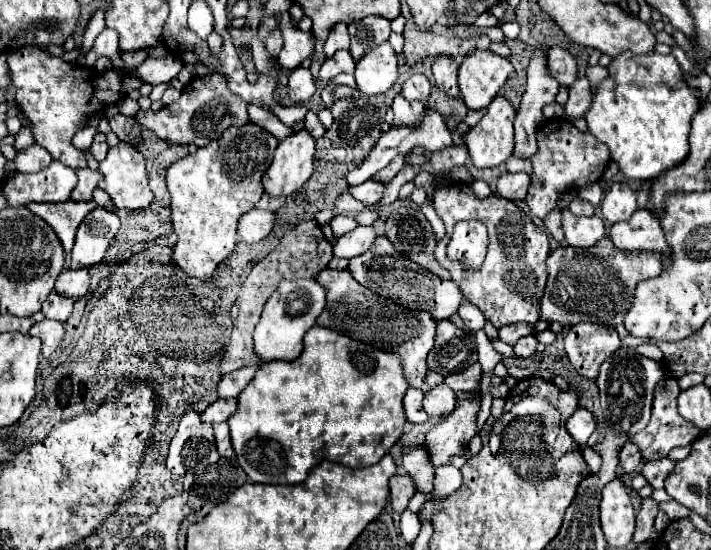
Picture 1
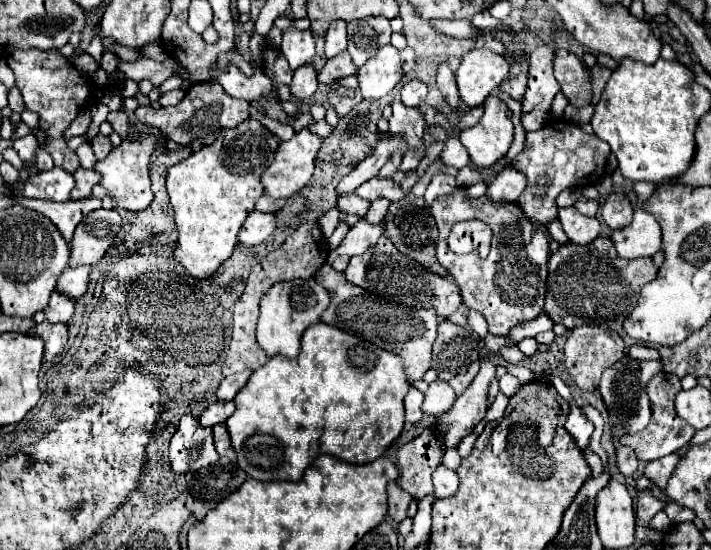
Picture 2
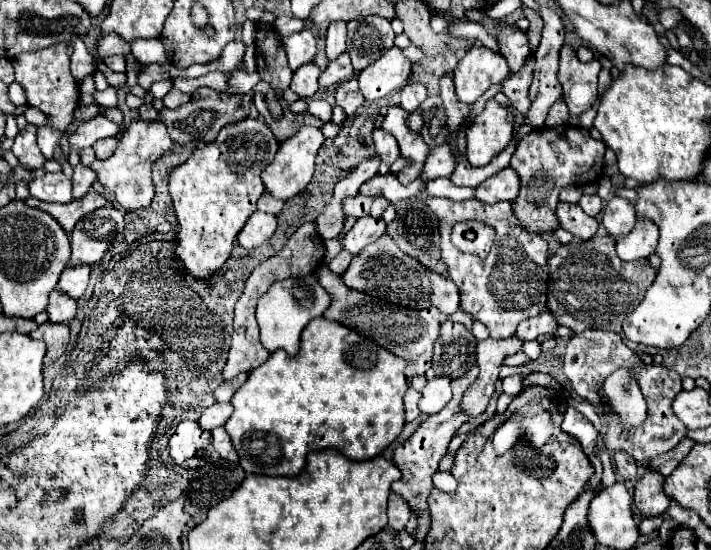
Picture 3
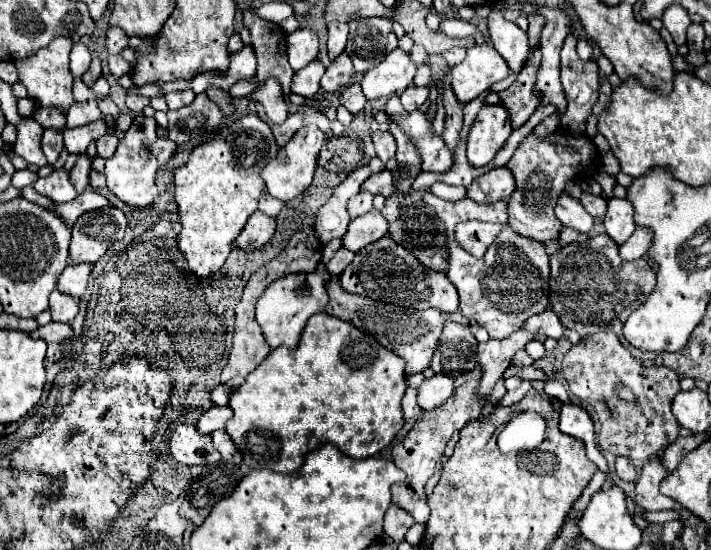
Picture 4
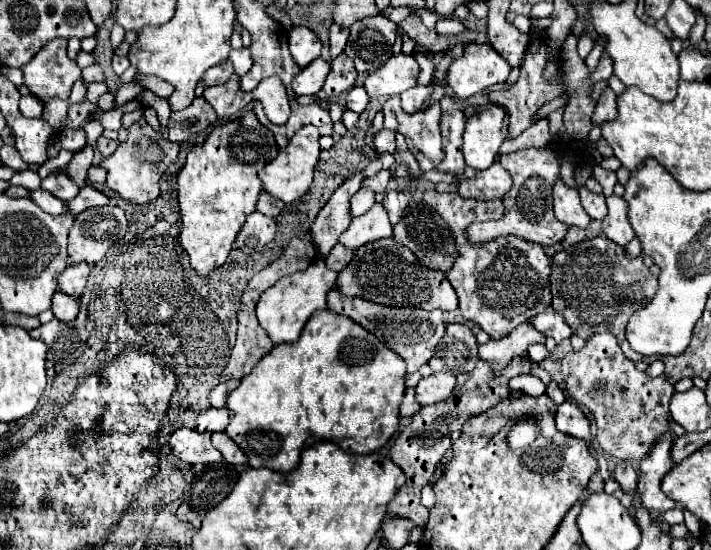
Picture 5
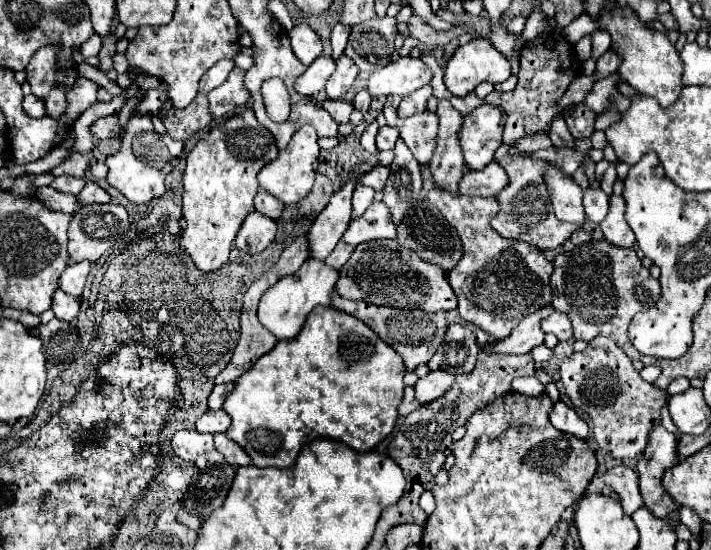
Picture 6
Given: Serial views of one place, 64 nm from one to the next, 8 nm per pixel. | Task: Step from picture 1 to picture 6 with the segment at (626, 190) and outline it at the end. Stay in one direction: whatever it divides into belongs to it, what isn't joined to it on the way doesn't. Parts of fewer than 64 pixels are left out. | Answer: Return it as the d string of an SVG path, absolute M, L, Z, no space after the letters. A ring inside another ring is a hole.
M610 196L610 212L608 216L604 218L604 222L600 224L602 232L604 232L604 238L614 244L614 246L620 246L620 248L632 248L636 238L634 238L634 232L632 228L628 226L626 218L624 218L624 198L622 196Z

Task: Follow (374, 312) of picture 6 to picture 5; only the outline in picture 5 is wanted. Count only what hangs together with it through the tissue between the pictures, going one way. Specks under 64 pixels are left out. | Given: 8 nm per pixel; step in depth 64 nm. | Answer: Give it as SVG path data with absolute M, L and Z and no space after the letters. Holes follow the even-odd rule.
M336 288L328 292L328 310L336 314L344 314L364 326L368 332L372 332L378 340L382 340L390 350L400 354L404 362L408 364L408 372L416 372L422 364L428 364L428 360L434 356L434 348L442 340L446 332L446 322L442 318L442 310L418 310L418 308L394 308L394 306L382 306L368 302L364 298L348 298L340 294Z

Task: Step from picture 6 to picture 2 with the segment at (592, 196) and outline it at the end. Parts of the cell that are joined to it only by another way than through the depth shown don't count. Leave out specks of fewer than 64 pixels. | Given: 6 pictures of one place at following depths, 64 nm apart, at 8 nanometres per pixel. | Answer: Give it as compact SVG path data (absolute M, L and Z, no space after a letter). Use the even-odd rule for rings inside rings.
M580 198L576 204L574 204L582 214L586 216L596 216L598 208L600 208L600 202L598 200L590 200L590 198Z

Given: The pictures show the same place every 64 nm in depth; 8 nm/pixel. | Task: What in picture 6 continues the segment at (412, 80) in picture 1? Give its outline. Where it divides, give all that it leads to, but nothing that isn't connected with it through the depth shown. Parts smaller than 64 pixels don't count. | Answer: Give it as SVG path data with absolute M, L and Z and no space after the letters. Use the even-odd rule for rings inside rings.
M424 86L418 92L412 92L412 94L404 96L400 106L398 106L398 116L406 118L406 116L418 114L418 112L424 112L426 110L426 102L428 102L430 96L432 96L432 86Z

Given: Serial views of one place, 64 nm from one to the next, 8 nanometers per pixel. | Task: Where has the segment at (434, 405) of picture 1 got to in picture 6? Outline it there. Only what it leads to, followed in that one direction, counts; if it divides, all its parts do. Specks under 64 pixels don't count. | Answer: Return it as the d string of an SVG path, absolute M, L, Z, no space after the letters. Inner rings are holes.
M444 370L428 372L424 378L418 378L418 382L414 384L416 400L420 404L428 404L428 402L440 398L442 394L446 394L446 390L452 386L452 382L454 382L454 376L450 372L444 372Z

